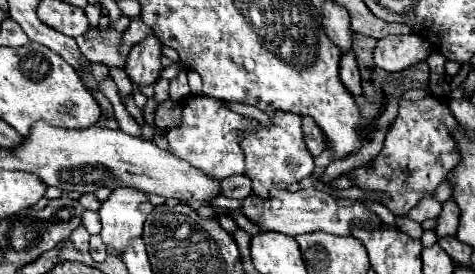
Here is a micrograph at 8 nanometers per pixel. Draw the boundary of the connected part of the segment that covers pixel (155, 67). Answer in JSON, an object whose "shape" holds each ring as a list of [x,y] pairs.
{"shape":[[[147,36],[131,48],[125,72],[137,86],[153,84],[157,80],[161,72],[161,46],[157,36]]]}

